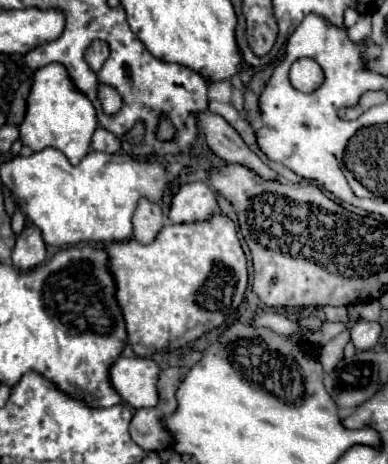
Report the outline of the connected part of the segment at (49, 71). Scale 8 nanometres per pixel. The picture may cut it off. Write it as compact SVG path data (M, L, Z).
M48 64L38 68L32 76L32 88L26 100L26 116L20 124L20 140L34 152L52 146L60 150L72 166L76 166L90 152L92 132L98 128L96 110L92 102L72 84L64 64Z

